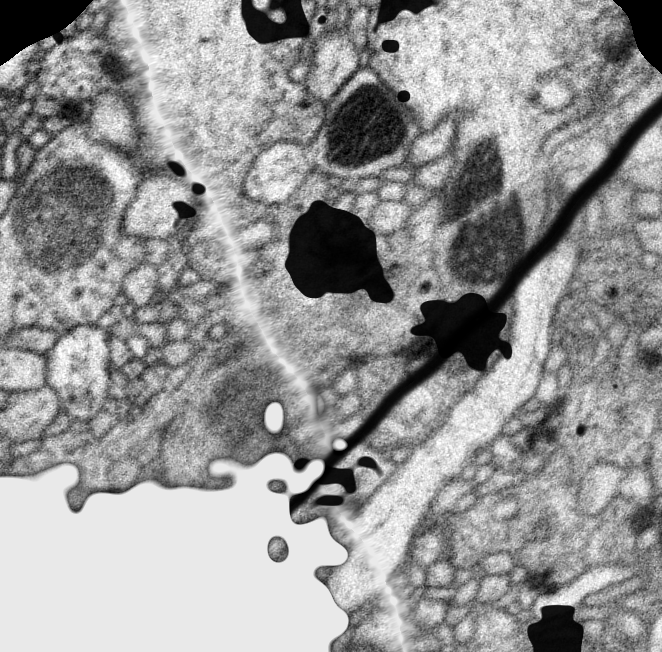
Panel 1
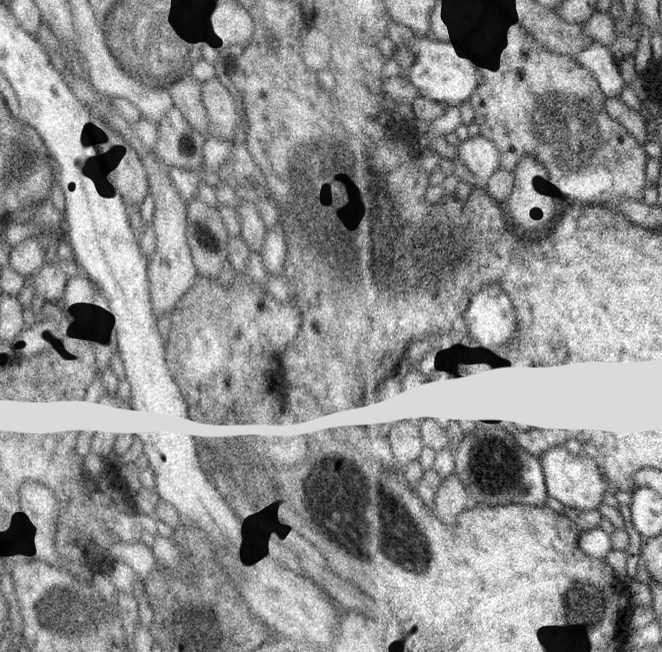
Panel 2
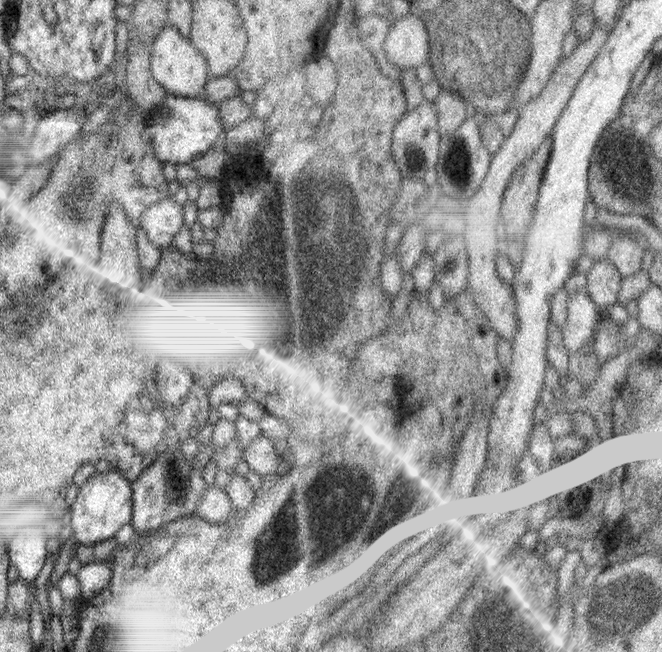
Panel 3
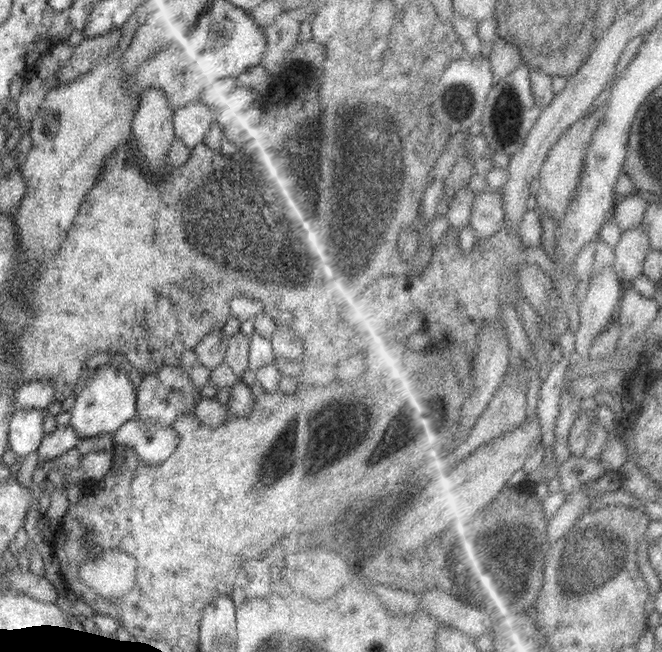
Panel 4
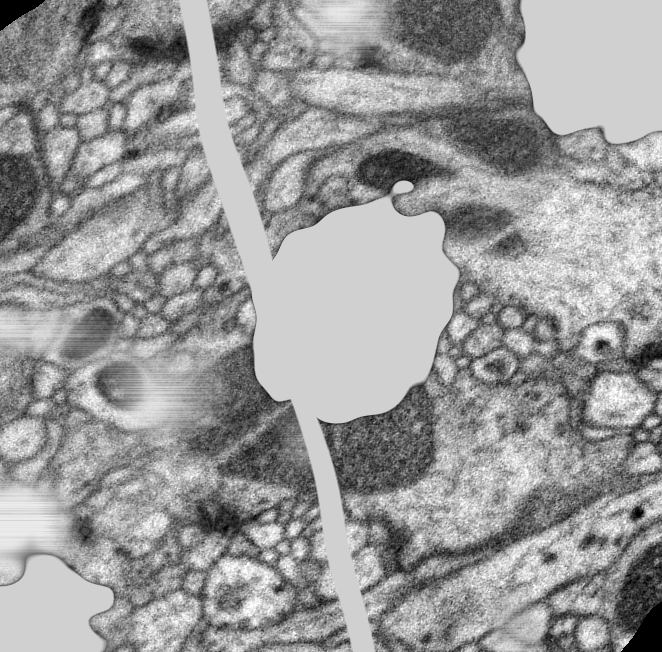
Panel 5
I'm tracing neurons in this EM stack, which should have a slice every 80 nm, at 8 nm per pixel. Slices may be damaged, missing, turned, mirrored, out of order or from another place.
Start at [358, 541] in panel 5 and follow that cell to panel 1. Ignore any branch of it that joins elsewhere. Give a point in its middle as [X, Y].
[139, 284]

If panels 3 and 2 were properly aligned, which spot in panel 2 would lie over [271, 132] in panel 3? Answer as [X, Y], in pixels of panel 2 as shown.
[367, 88]

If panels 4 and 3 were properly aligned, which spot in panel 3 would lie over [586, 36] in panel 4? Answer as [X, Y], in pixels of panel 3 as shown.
[528, 75]

